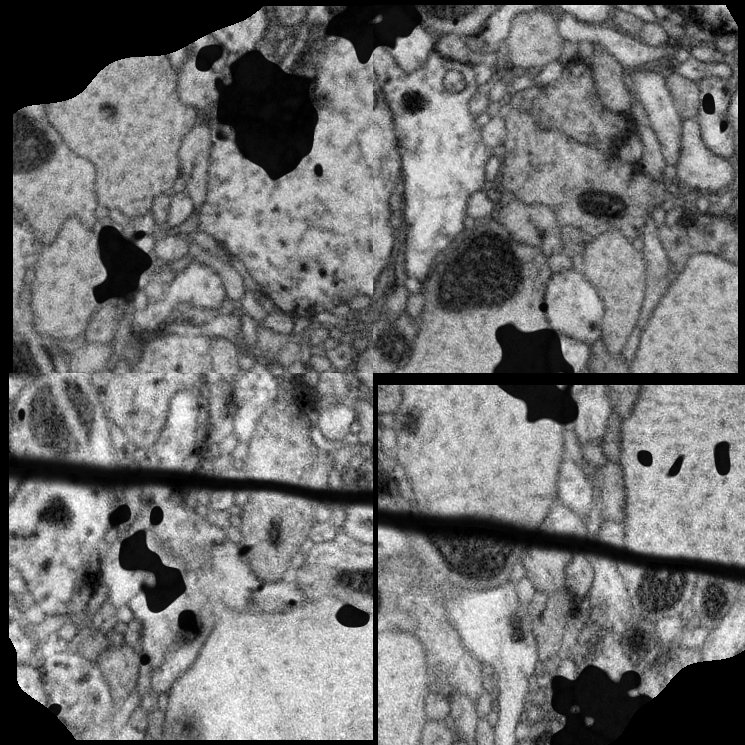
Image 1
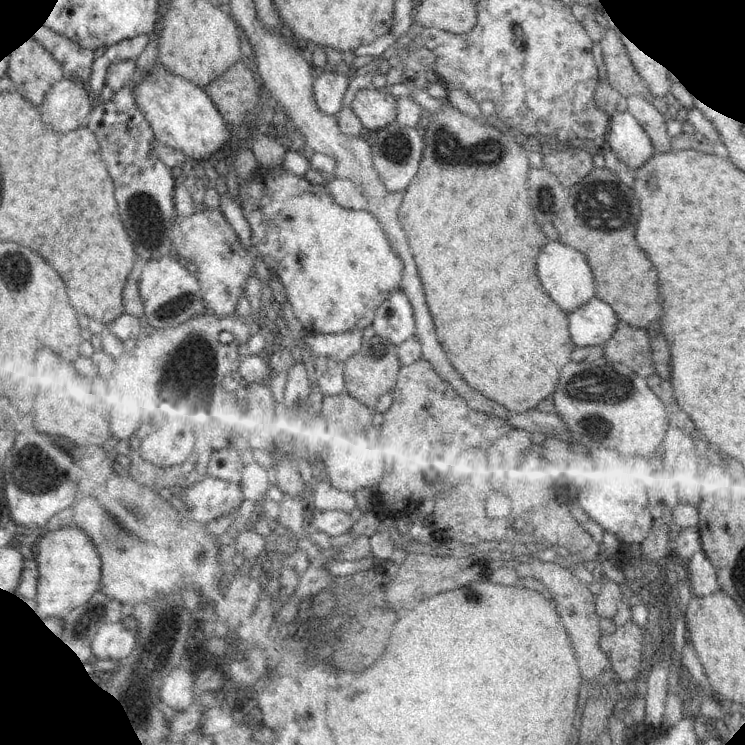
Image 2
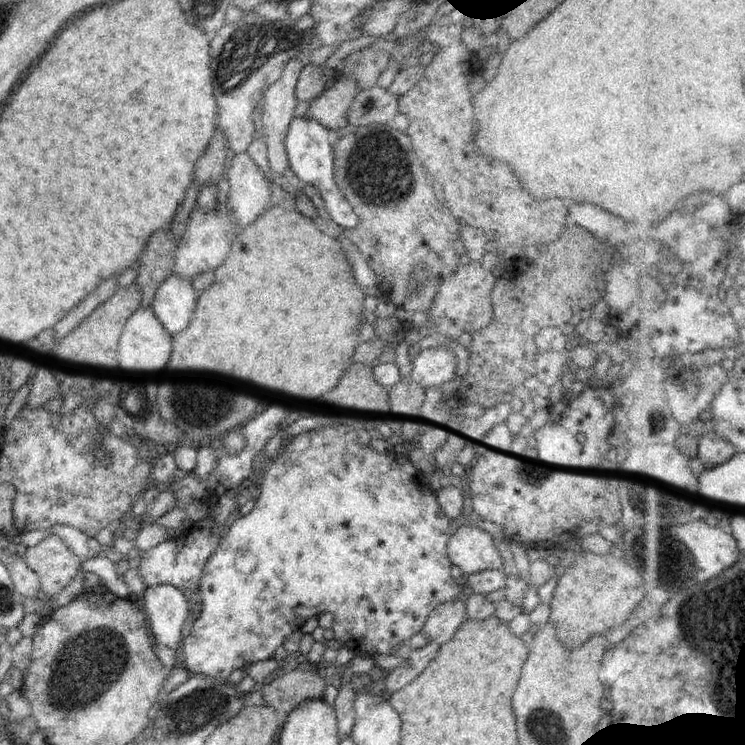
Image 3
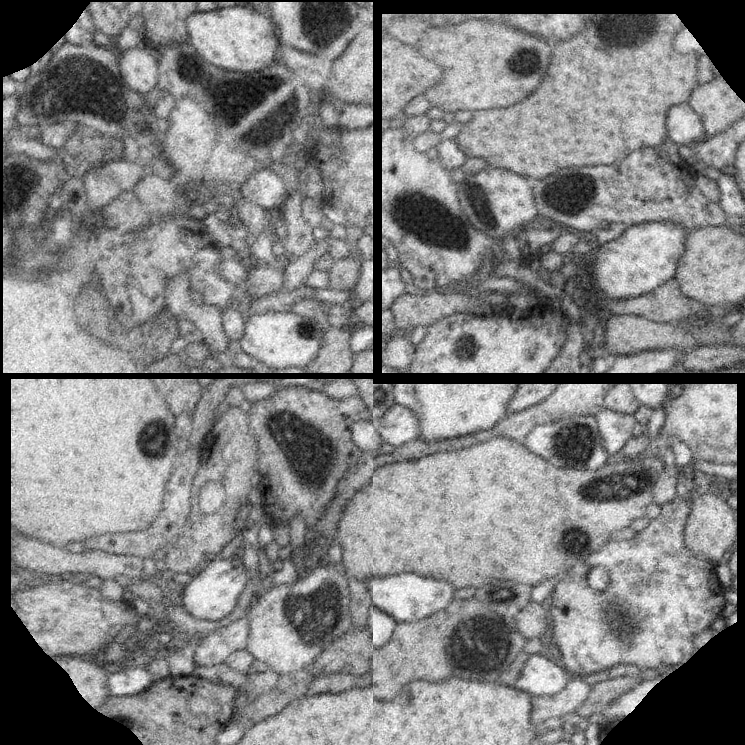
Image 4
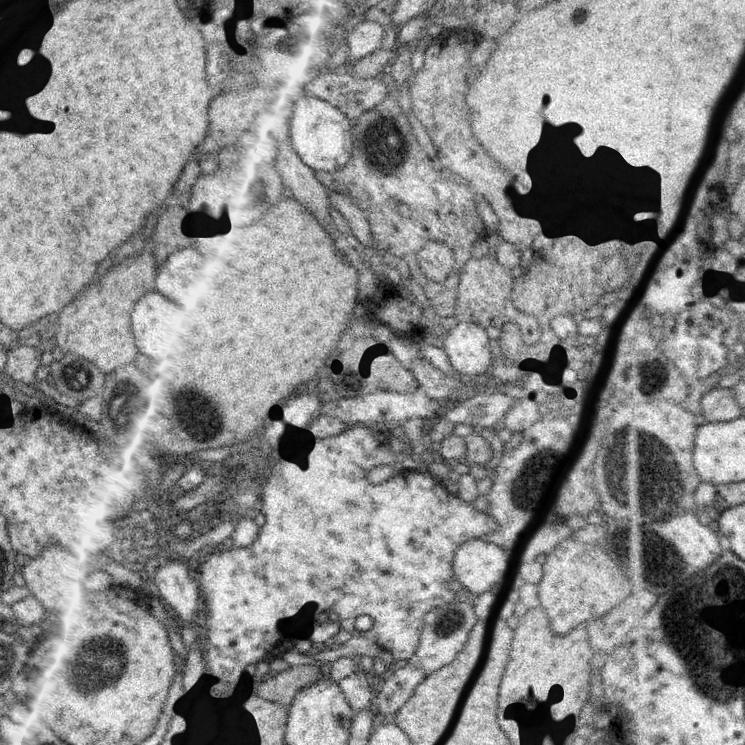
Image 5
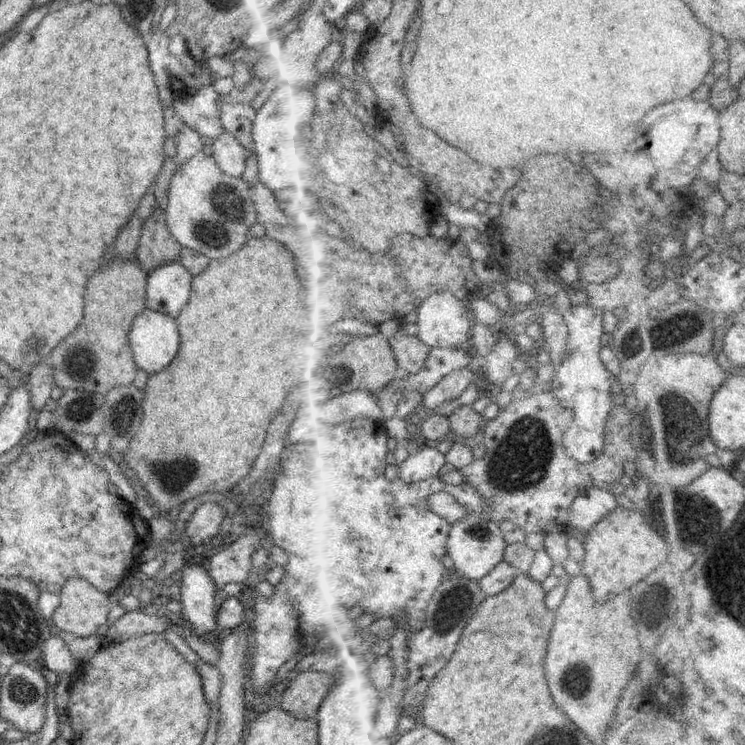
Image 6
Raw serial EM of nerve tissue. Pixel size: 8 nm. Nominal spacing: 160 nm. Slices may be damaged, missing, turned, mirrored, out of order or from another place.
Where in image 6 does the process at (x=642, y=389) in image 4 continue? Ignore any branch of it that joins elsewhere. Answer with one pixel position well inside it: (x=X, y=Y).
(x=351, y=538)

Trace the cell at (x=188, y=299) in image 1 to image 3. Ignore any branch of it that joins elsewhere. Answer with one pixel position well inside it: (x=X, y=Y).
(x=472, y=550)

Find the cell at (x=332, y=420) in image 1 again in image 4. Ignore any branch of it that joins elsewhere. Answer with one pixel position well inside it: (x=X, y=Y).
(x=278, y=339)

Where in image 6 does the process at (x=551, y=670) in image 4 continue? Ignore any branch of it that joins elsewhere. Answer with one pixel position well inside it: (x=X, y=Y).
(x=19, y=413)

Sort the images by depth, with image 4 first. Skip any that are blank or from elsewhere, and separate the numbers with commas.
4, 2, 6, 5, 3, 1

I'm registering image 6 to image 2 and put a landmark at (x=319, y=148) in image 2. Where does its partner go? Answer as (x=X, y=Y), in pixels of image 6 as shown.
(x=263, y=582)

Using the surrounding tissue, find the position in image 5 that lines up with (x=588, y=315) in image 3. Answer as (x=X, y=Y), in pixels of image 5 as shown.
(x=612, y=302)

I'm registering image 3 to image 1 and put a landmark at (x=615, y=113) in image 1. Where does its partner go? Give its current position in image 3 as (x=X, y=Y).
(x=20, y=466)

